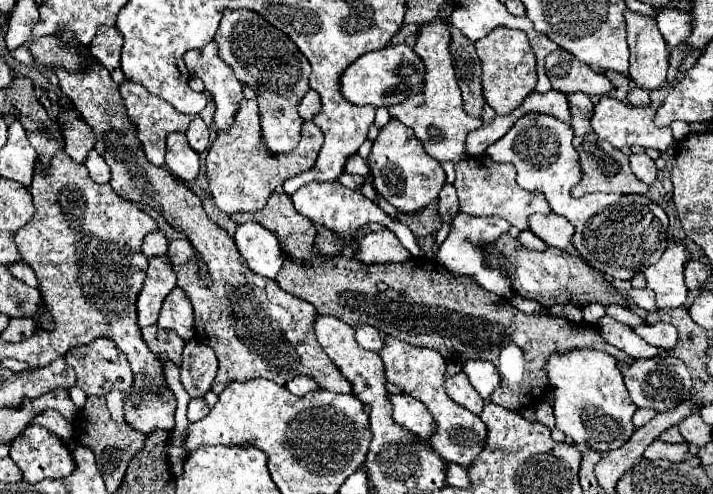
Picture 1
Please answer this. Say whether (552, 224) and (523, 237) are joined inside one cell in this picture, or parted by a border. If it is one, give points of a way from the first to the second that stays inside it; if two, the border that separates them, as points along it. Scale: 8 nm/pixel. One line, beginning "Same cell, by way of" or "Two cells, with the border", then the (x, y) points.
Two cells, with the border (528, 230), (537, 235), (537, 237), (539, 237), (539, 239), (541, 239), (541, 241), (543, 241), (543, 243), (546, 243), (548, 246)

